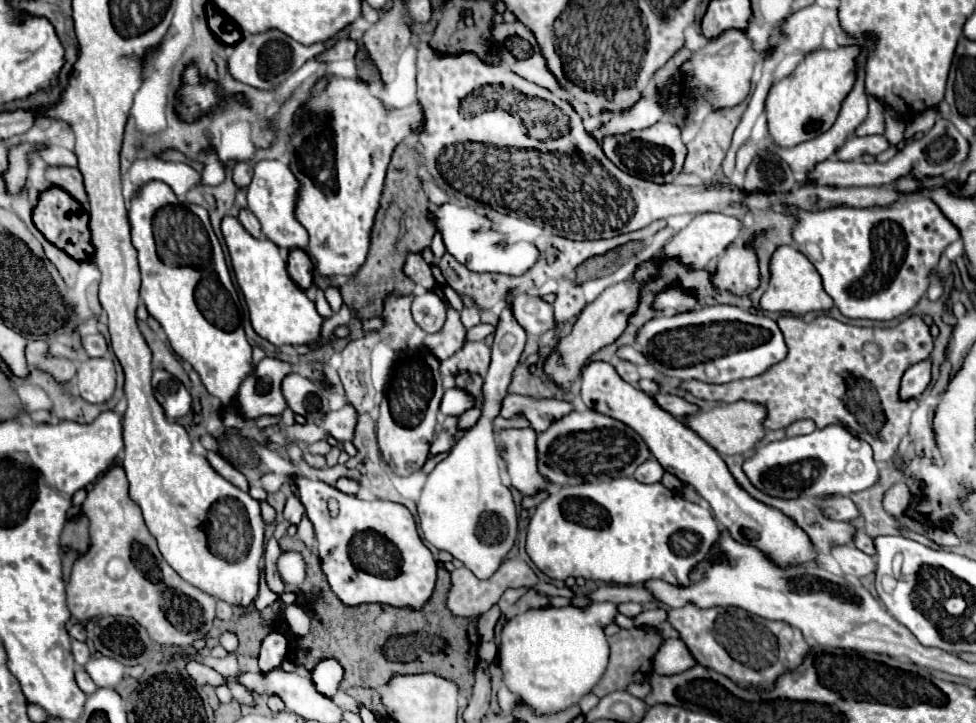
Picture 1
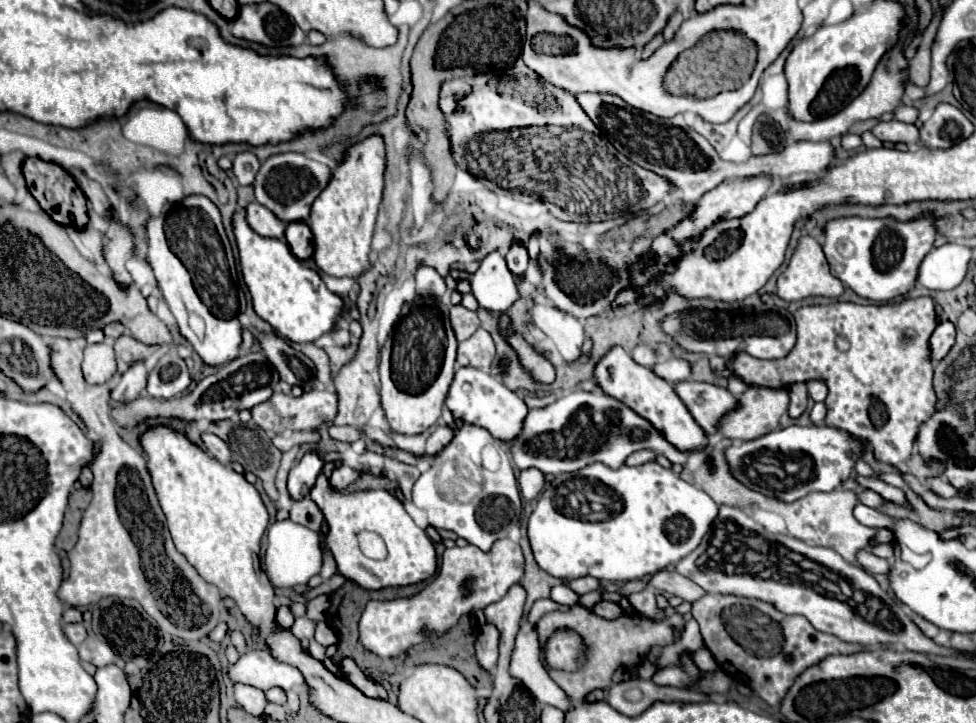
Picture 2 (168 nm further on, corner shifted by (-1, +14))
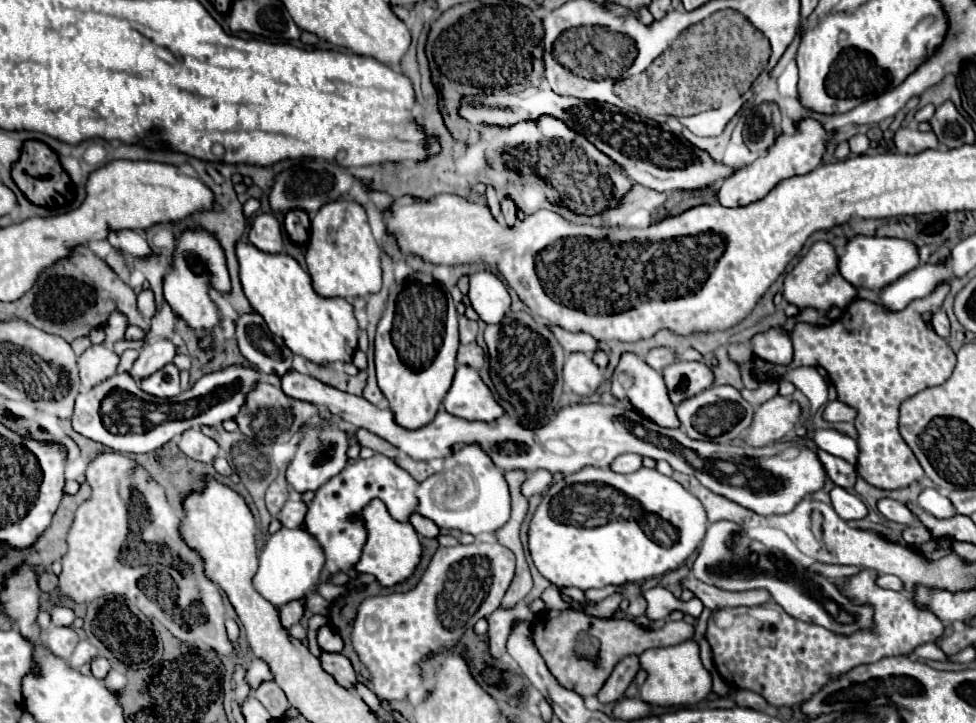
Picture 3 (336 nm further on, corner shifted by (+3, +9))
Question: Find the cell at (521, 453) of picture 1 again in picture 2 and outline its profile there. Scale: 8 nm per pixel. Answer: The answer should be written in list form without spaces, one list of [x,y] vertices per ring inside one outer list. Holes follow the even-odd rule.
[[[464,366],[464,368],[456,370],[454,382],[452,382],[448,398],[446,398],[446,406],[450,408],[450,412],[454,414],[456,420],[482,426],[494,438],[498,438],[502,442],[518,436],[518,432],[522,430],[522,420],[526,418],[526,412],[528,412],[524,400],[516,392],[508,390],[498,378],[490,376],[488,372],[482,372],[472,366]]]

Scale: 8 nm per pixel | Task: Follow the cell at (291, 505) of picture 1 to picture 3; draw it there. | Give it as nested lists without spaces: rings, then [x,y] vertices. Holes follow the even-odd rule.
[[[336,421],[326,423],[322,429],[304,427],[304,439],[300,441],[296,457],[292,459],[292,463],[288,465],[288,471],[286,471],[286,479],[288,479],[290,487],[298,493],[320,489],[330,477],[338,475],[344,469],[344,465],[348,463],[346,449],[348,449],[348,435],[344,429],[338,427]]]

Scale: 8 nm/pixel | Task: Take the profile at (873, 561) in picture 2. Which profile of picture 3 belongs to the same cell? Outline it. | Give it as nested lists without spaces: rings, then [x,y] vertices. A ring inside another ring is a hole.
[[[880,573],[876,577],[876,585],[878,587],[884,587],[884,589],[894,589],[894,591],[900,591],[902,589],[902,581],[894,575],[886,575],[886,573]]]

